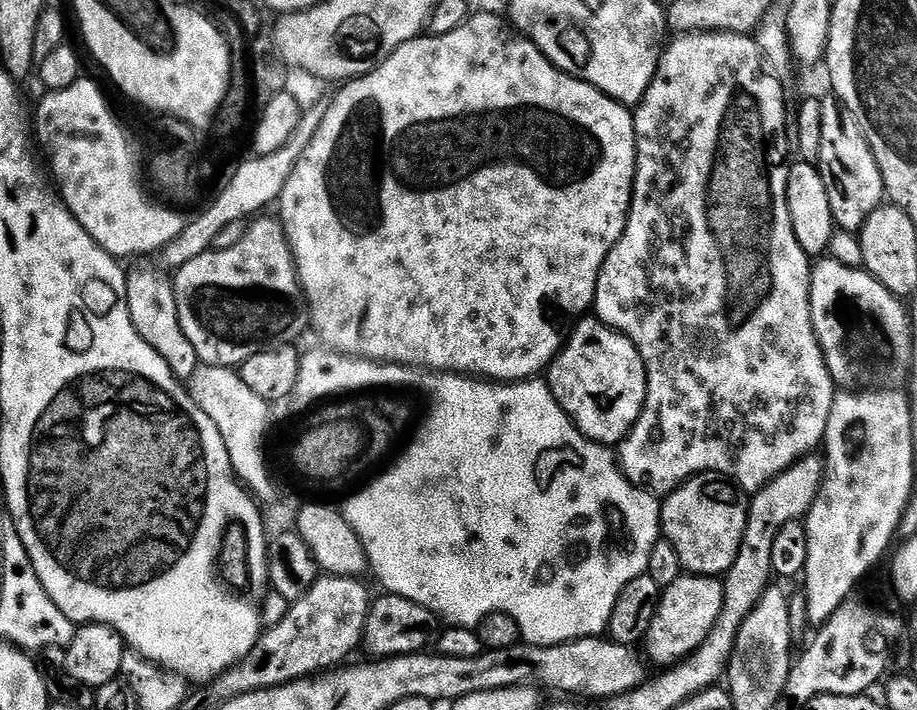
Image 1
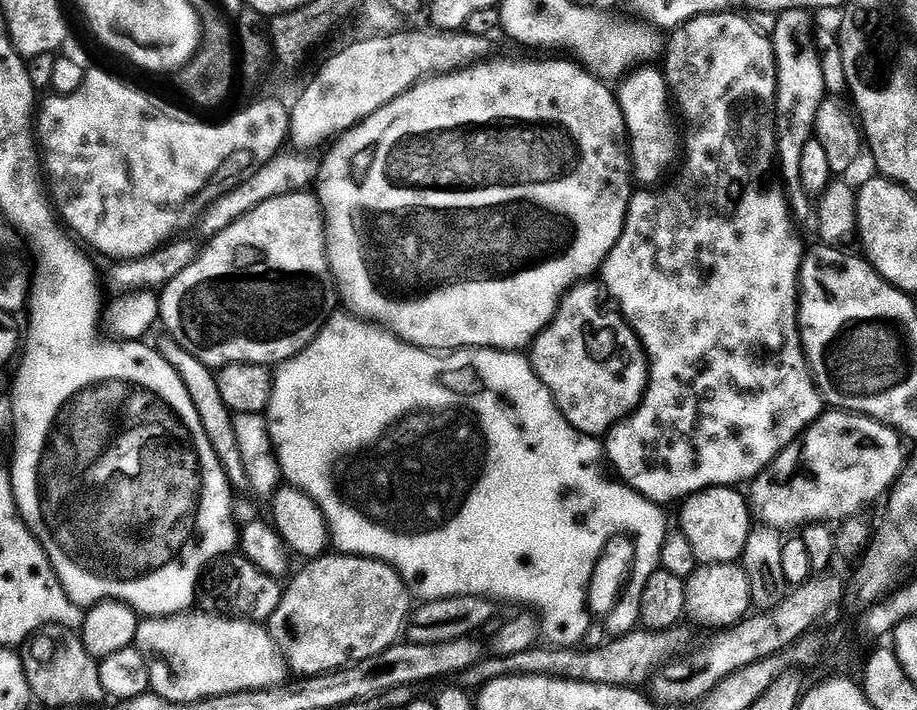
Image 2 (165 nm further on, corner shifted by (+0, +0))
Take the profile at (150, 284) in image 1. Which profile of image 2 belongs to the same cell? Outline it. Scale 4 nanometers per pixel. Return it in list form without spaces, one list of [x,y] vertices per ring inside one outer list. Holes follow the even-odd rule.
[[[172,342],[172,345],[168,349],[163,349],[162,355],[179,372],[182,382],[186,386],[186,390],[190,394],[194,406],[198,410],[198,418],[202,418],[202,426],[206,426],[206,432],[210,438],[210,442],[214,446],[214,450],[226,470],[228,480],[232,483],[233,489],[247,489],[249,482],[247,480],[247,472],[243,468],[242,456],[239,454],[238,438],[235,437],[235,426],[233,424],[234,413],[224,400],[222,384],[218,379],[217,373],[209,368],[207,364],[203,364],[199,358],[193,356],[187,348],[176,342]]]

